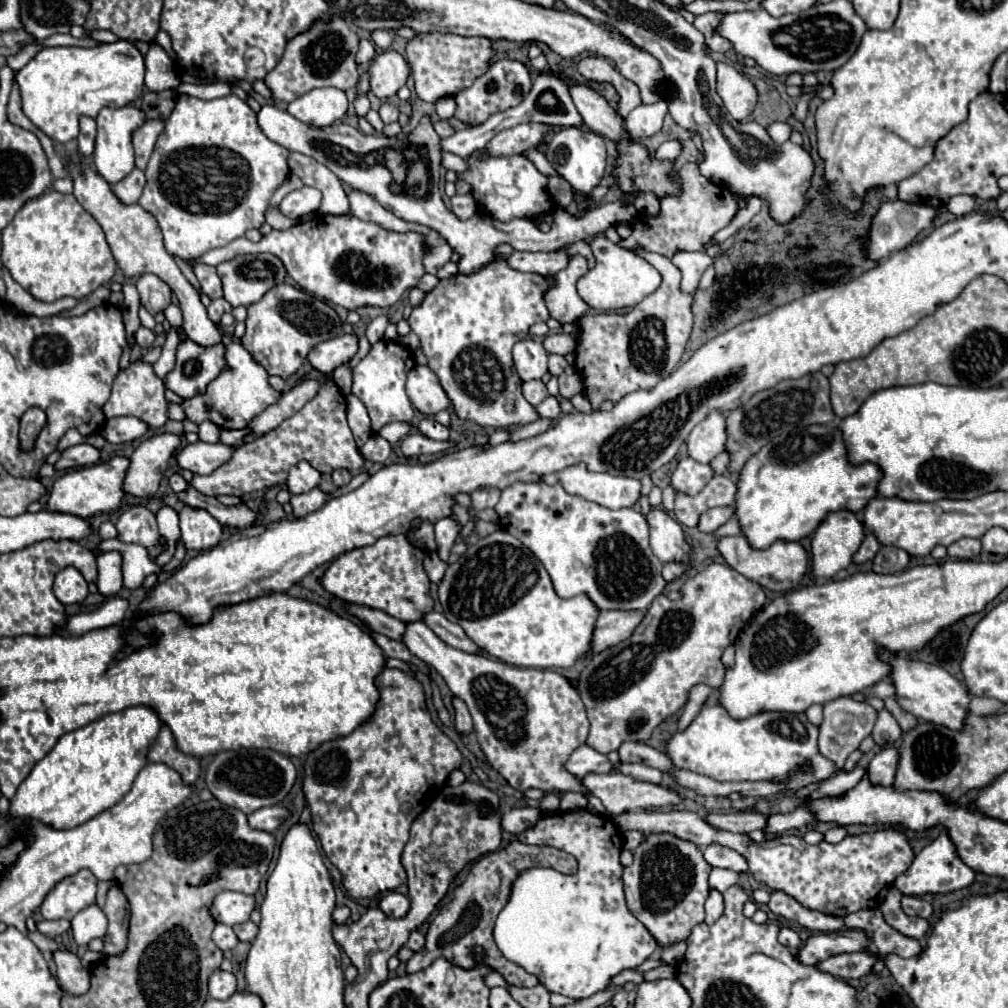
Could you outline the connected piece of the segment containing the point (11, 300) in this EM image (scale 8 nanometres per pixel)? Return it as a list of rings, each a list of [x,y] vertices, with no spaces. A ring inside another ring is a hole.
[[[4,269],[2,271],[2,279],[8,287],[8,293],[6,293],[6,303],[22,313],[22,315],[36,315],[36,317],[50,317],[50,315],[58,315],[62,309],[72,309],[78,305],[78,301],[74,297],[64,297],[64,299],[58,299],[54,303],[42,303],[38,299],[34,299],[28,291],[24,291],[10,275],[8,271]]]

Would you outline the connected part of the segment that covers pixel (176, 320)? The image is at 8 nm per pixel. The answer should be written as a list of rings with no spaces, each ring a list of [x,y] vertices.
[[[168,305],[168,307],[164,309],[164,315],[166,315],[166,319],[168,319],[168,323],[170,323],[172,327],[182,325],[182,311],[180,311],[178,305]]]

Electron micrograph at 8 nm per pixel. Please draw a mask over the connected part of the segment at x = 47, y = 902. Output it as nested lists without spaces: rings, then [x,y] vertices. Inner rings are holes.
[[[82,869],[76,875],[62,879],[40,905],[42,917],[48,921],[72,921],[78,911],[96,903],[96,883],[98,879],[88,869]]]

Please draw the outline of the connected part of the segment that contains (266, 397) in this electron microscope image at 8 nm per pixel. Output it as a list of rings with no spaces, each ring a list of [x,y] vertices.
[[[228,343],[224,351],[224,371],[206,387],[202,395],[196,395],[192,399],[182,401],[182,409],[186,413],[186,419],[194,423],[212,421],[220,429],[236,429],[236,427],[248,427],[248,423],[264,411],[264,407],[270,407],[280,399],[280,393],[274,391],[268,383],[268,373],[264,367],[252,361],[250,353],[240,343]]]

